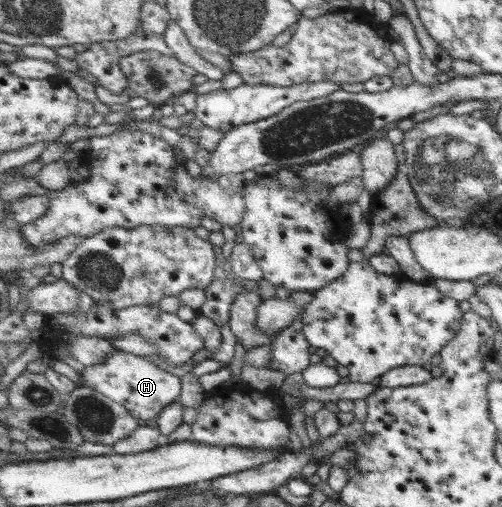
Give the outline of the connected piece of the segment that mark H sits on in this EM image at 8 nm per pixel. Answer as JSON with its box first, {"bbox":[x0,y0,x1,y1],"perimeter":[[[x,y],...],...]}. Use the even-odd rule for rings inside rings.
{"bbox":[79,350,183,421],"perimeter":[[[119,350],[111,353],[111,356],[106,363],[87,367],[81,374],[79,386],[87,386],[103,392],[107,397],[127,407],[137,419],[145,421],[156,420],[163,410],[181,397],[183,385],[178,375],[167,373],[157,365],[144,360],[141,355],[131,352]]]}

